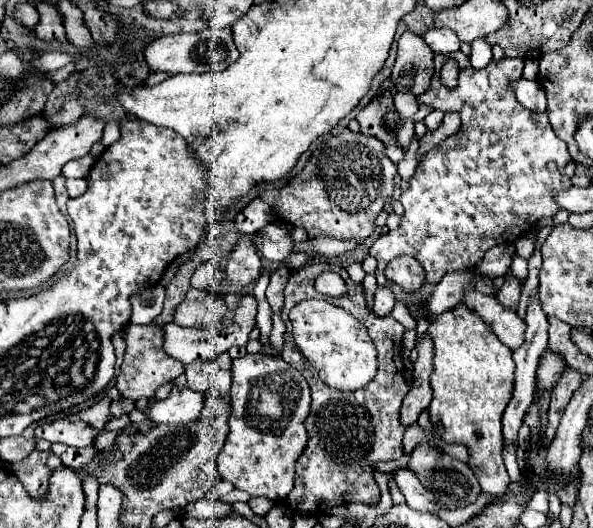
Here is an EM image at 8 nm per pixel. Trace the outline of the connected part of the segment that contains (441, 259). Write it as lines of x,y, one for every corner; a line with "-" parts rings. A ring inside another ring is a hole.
455,52
451,54
451,58
457,60
459,64
457,86
447,88
439,80
439,76
433,76
429,90
423,96
419,96
419,102
431,104
437,110
459,112
461,130
423,156
419,170
413,174
409,182
409,190
401,194
405,218
401,220
399,230
379,236
371,246
371,256
377,258
379,262
375,270
379,286
385,286
383,270
391,262
391,258
397,258
399,254
415,256
425,268
425,284
419,292
425,298
431,296
431,290
435,290
443,274
475,266
489,248
503,242
513,244
519,236
531,230
537,220
555,216
561,210
559,204
555,202
555,190
567,190
571,186
569,178
563,174
565,164
571,162
567,144
561,138
557,138
545,112
543,114
529,112
515,98
515,92
511,90
511,82
521,78
523,60
521,58
513,58
513,60
503,58
499,62
491,60
487,68
475,70
463,52

